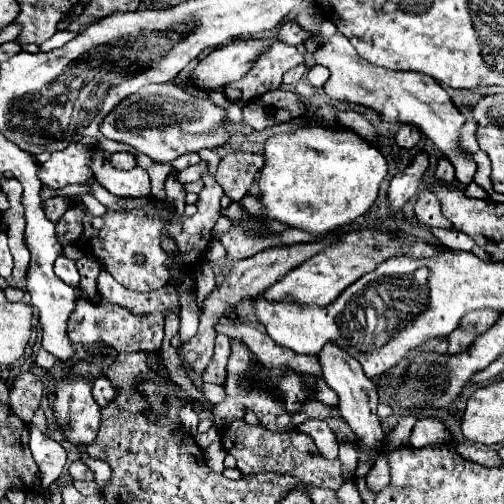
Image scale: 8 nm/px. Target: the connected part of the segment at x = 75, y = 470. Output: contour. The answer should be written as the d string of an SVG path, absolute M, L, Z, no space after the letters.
M75 460L71 466L69 466L69 476L73 480L93 480L93 472L81 462L81 460Z

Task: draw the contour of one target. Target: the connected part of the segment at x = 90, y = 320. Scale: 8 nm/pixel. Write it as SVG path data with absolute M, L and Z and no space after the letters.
M75 286L75 310L71 312L67 320L67 336L73 344L105 344L109 350L119 352L137 352L137 350L147 350L147 352L159 352L161 342L163 342L163 326L165 326L165 316L159 312L155 314L133 314L123 306L115 306L107 300L91 302L85 298L83 288Z

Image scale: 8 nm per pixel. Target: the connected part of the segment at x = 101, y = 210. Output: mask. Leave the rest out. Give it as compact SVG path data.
M84 194L81 196L74 196L74 198L78 198L82 200L85 206L89 209L90 213L94 216L103 216L107 208L103 206L96 198L92 195Z

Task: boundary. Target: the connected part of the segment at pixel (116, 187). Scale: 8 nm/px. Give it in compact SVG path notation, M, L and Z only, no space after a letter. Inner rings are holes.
M97 150L99 156L95 156L95 180L101 182L103 188L107 188L115 196L131 196L139 198L141 194L149 194L149 174L135 166L133 170L117 170L109 164L109 154L105 150Z

